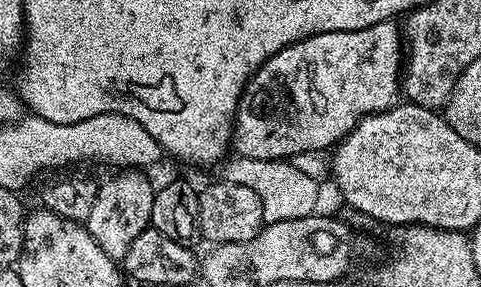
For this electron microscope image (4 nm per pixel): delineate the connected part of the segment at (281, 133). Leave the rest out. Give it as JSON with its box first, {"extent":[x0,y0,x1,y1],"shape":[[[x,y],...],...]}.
{"extent":[231,21,402,160],"shape":[[[395,21],[357,30],[322,32],[282,48],[258,67],[240,98],[231,145],[239,157],[254,160],[292,160],[295,154],[331,151],[363,118],[397,105],[401,94],[402,30]]]}

